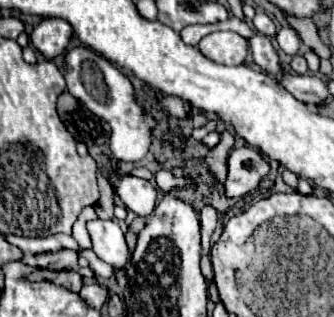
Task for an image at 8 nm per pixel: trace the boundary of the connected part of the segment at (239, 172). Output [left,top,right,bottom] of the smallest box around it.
[225,146,269,198]

